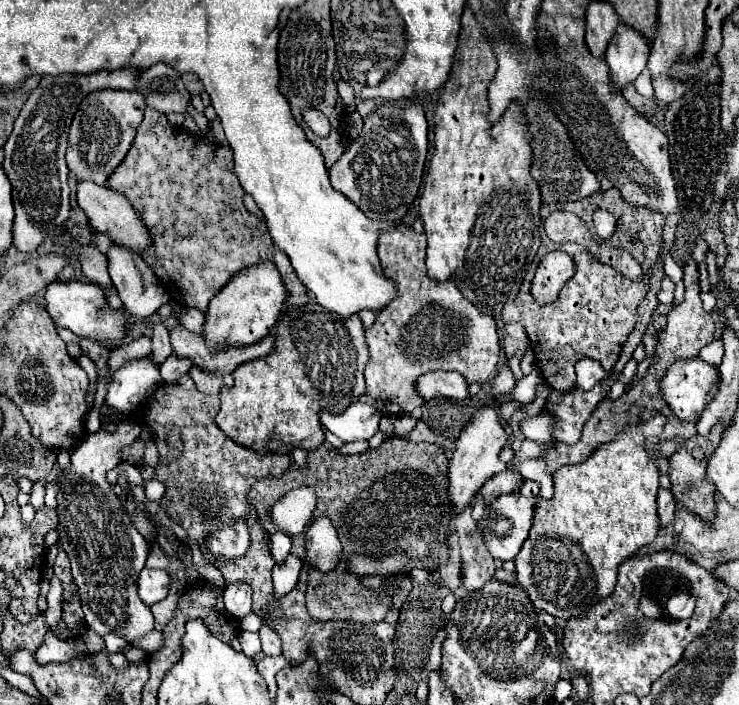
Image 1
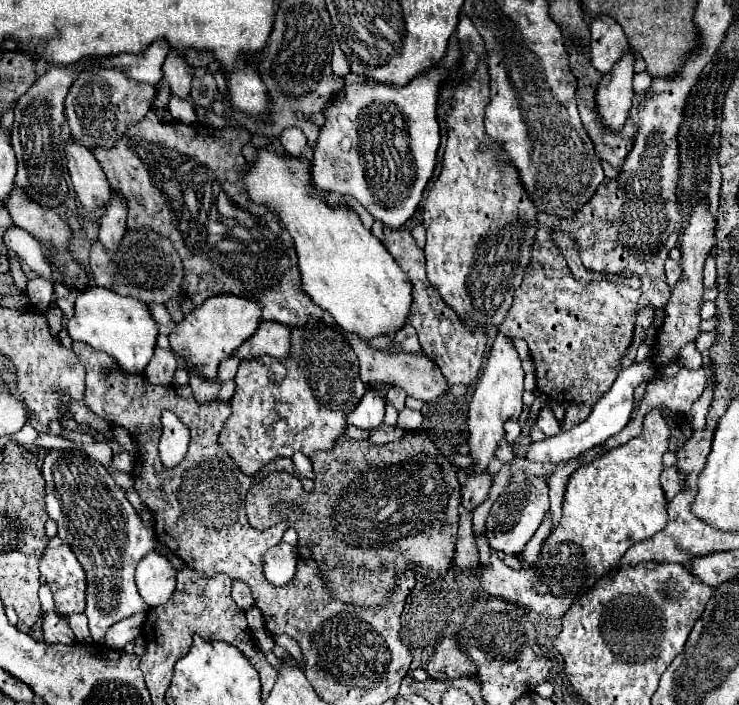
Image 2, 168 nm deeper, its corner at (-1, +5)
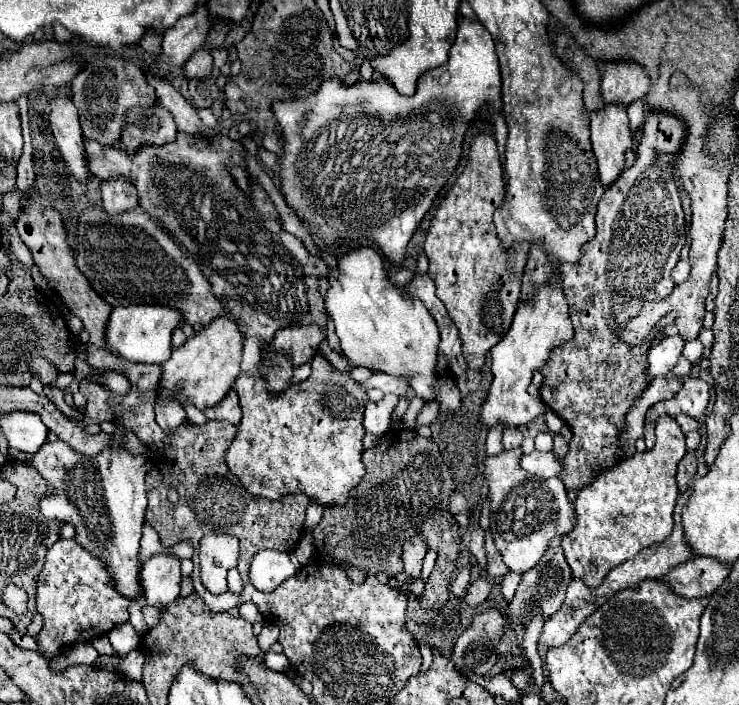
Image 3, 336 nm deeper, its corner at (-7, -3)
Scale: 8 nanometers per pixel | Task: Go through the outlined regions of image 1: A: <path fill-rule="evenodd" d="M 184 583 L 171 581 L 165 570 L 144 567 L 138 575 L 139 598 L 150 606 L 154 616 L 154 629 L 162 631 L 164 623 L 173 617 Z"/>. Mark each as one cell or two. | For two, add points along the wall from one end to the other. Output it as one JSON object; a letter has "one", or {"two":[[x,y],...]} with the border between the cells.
{"A":{"two":[[172,581],[166,596],[150,606]]}}

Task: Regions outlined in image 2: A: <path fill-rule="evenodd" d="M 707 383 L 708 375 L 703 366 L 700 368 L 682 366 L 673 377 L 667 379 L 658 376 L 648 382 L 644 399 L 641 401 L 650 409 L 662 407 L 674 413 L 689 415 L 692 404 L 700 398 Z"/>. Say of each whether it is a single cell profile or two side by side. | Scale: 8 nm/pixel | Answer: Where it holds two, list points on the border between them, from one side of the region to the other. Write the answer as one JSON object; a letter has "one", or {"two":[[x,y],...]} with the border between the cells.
{"A":"one"}

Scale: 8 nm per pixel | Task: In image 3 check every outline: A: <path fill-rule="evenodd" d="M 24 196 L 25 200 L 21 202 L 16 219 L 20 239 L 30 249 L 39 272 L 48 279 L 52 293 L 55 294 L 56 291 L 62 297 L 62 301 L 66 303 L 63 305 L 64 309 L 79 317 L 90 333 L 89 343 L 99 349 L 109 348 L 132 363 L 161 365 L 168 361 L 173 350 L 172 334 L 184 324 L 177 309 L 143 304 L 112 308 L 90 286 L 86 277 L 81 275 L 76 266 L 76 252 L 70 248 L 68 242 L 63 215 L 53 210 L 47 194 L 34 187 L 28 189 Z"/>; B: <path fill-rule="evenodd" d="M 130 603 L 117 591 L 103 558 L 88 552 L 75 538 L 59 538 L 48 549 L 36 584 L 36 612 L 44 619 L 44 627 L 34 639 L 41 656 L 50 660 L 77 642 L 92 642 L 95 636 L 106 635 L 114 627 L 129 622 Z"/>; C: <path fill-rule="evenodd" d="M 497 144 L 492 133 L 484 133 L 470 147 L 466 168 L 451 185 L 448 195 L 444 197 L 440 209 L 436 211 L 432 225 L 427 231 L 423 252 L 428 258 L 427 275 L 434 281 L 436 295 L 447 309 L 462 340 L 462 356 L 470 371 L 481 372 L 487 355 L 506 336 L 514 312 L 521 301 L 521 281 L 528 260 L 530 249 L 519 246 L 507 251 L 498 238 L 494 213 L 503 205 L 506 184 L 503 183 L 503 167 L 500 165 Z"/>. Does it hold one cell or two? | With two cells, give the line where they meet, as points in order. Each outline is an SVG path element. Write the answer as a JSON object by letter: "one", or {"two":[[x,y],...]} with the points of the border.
{"A":{"two":[[112,308],[104,328],[104,340],[107,347]]},"B":"one","C":"one"}

